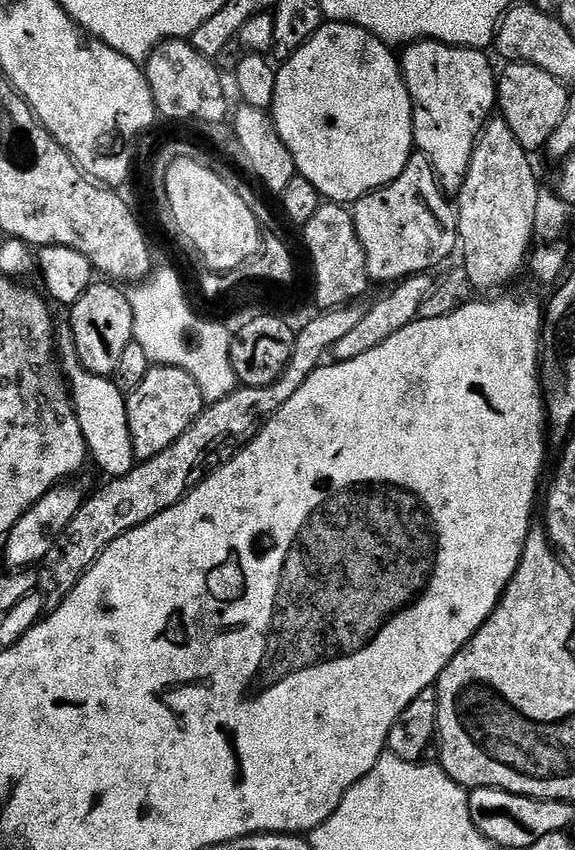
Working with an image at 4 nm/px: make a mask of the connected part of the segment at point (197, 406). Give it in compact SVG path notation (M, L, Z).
M170 365L149 367L148 373L140 385L126 396L128 401L128 425L132 449L137 461L154 458L154 454L162 454L198 418L198 414L206 407L202 391L197 382L186 372Z

